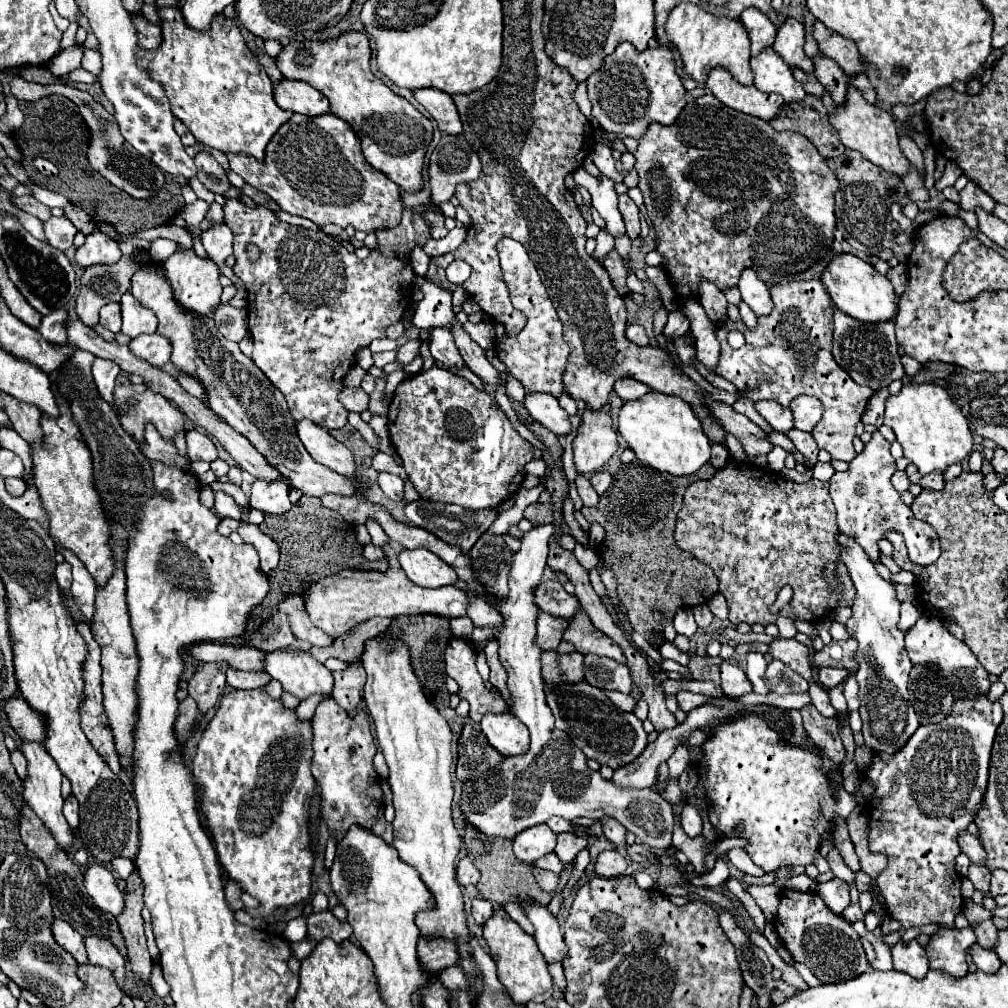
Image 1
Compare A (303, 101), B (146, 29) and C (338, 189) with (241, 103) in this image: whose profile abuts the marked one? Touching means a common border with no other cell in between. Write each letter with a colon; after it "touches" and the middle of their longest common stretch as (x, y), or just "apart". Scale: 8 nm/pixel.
A: touches (277, 103)
B: touches (159, 45)
C: touches (265, 149)

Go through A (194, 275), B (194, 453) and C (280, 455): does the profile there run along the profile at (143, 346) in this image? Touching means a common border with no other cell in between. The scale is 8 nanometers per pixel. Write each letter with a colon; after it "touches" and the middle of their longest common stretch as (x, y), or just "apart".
A: apart
B: apart
C: touches (168, 341)

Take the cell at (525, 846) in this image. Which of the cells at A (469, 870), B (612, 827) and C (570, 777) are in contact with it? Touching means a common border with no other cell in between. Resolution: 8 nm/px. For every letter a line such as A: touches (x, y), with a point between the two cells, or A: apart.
A: apart
B: apart
C: touches (528, 828)

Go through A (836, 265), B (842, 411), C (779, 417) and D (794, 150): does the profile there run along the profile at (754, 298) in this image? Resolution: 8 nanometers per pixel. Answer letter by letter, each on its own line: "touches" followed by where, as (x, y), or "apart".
A: apart
B: touches (772, 304)
C: apart
D: touches (755, 274)

